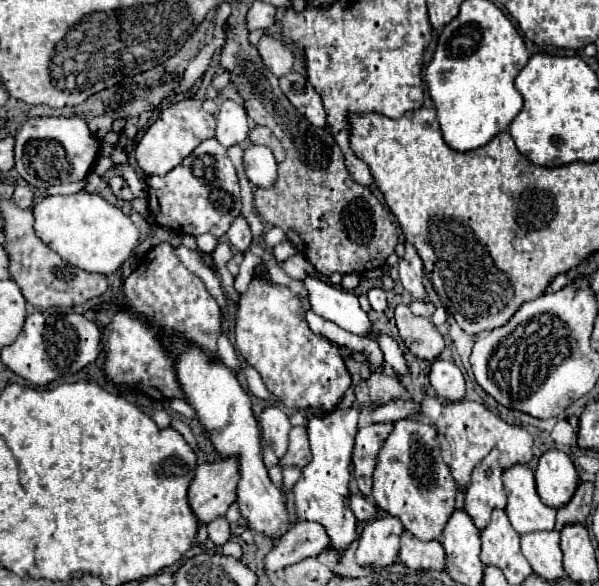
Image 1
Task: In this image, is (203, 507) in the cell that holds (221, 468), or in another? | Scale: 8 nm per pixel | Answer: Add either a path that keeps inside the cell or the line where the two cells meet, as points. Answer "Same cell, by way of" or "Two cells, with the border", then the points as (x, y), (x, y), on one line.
Same cell, by way of (220, 502)

